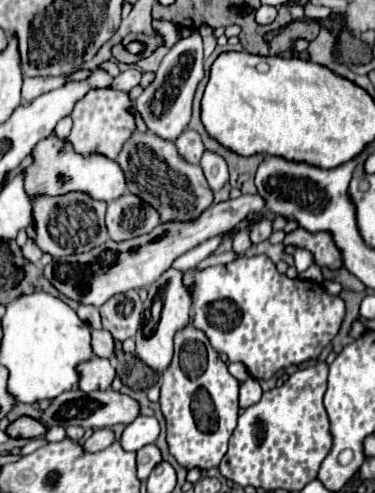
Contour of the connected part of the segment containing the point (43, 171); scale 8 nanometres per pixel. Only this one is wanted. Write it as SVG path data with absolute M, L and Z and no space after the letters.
M56 135L48 137L48 141L40 141L40 145L36 145L32 155L34 155L34 165L24 169L28 197L34 197L36 193L64 195L70 191L84 191L92 199L110 203L126 193L124 171L116 161L108 161L106 157L100 157L100 155L80 157L78 153L72 153L72 147L68 143L62 143L62 139L58 139Z

